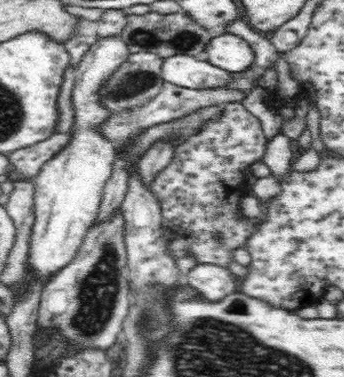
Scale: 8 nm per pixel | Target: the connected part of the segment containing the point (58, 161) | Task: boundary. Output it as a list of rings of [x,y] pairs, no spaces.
[[[119,36],[99,38],[88,49],[88,52],[82,57],[80,66],[76,67],[75,70],[76,80],[72,93],[74,112],[72,130],[74,130],[74,138],[72,138],[70,145],[48,160],[33,180],[35,221],[29,246],[29,265],[44,281],[54,270],[60,270],[62,266],[66,266],[70,262],[70,258],[74,258],[78,246],[82,244],[82,238],[84,238],[86,230],[94,224],[97,213],[101,209],[102,192],[106,180],[112,174],[112,162],[114,162],[114,150],[117,144],[109,142],[95,130],[111,112],[101,106],[99,91],[117,68],[127,62],[127,56],[130,53],[126,43]]]

